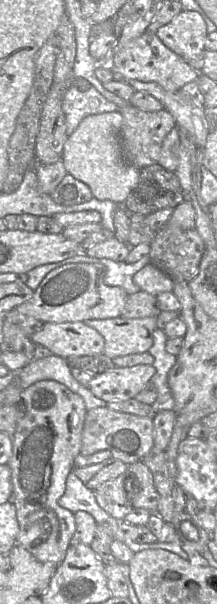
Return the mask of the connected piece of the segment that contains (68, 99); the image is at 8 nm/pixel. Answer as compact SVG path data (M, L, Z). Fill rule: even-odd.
M72 84L63 96L62 110L65 115L67 135L70 136L85 117L93 114L119 111L120 108L106 100L94 86L81 92ZM91 98L99 100L97 107L90 106L89 101Z

